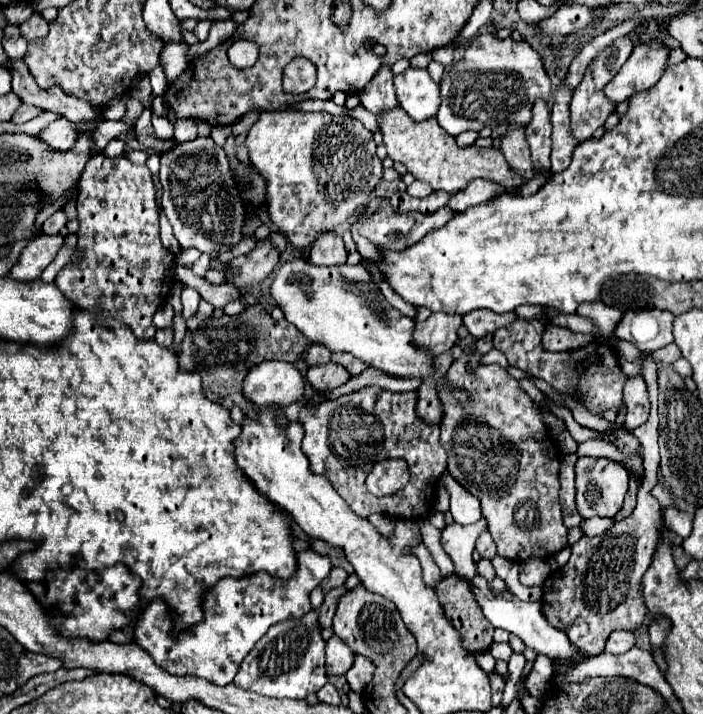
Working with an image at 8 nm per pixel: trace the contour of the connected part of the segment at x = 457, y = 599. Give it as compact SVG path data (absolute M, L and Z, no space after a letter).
M448 575L440 581L436 593L446 617L460 631L462 645L470 653L486 651L492 645L494 627L486 621L486 617L482 617L482 611L470 593L468 581L458 575Z

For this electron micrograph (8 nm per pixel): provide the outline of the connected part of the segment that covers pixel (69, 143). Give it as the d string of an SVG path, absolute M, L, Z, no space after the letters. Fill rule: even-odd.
M60 117L56 119L54 123L50 123L42 133L42 141L48 143L52 149L58 149L58 151L68 151L74 147L76 139L80 137L80 129L76 123L72 121L66 121L66 117Z

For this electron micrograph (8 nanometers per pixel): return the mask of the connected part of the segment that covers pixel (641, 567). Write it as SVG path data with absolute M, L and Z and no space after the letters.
M618 339L617 348L626 361L642 361L640 375L647 384L651 404L646 423L633 431L642 445L645 469L642 487L638 489L638 505L630 517L614 523L606 533L582 537L574 543L570 547L572 557L568 563L556 569L542 585L542 613L546 621L568 635L570 643L578 649L580 659L600 655L614 629L634 631L644 623L646 605L640 579L652 561L660 537L660 507L650 495L650 489L658 480L660 463L657 366L655 361L643 360L641 351L631 342Z

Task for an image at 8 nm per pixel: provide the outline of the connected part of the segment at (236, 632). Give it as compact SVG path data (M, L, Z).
M310 549L296 553L296 563L296 573L288 581L276 579L268 573L254 573L242 579L222 577L218 585L212 585L202 593L204 619L188 629L180 629L178 635L174 635L174 615L168 605L162 599L154 599L134 625L134 643L150 653L158 667L172 675L194 675L214 685L230 685L242 659L270 625L298 619L312 609L310 591L318 587L332 569L328 555L318 555Z

